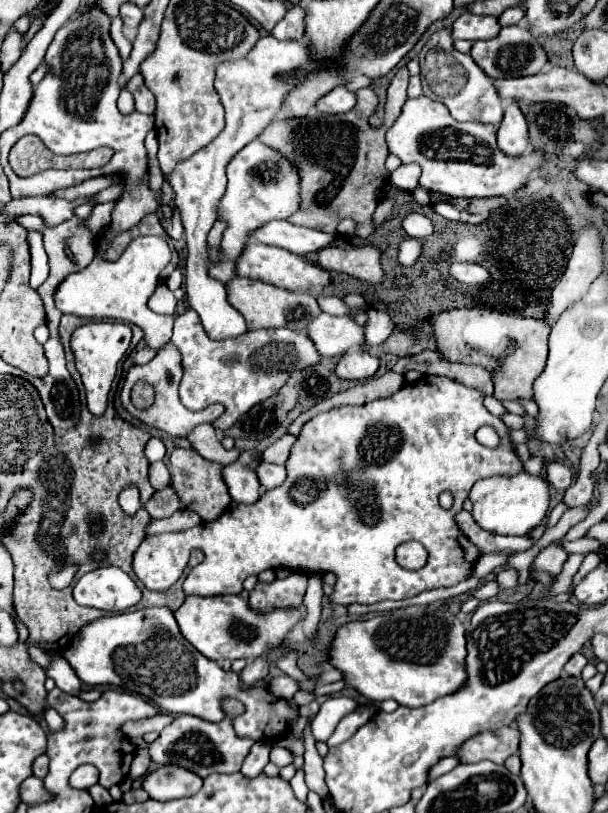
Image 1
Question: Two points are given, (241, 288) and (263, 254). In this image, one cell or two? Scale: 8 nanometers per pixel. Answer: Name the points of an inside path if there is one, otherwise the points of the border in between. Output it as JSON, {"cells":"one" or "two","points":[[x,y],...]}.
{"cells":"two","points":[[235,276],[263,281],[264,283],[274,285],[274,287],[281,287],[282,289],[287,289],[288,291],[303,291],[316,294]]}

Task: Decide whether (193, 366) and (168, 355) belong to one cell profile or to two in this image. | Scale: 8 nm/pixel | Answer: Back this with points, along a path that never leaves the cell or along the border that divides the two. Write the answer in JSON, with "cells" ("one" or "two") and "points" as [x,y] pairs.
{"cells":"two","points":[[169,342],[175,345],[181,353],[184,374],[179,386],[179,396],[185,405]]}

